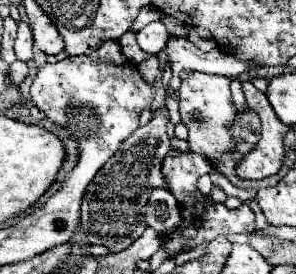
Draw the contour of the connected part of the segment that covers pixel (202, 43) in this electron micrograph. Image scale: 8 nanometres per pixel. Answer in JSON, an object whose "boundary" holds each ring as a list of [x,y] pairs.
{"boundary":[[[194,28],[190,29],[188,39],[194,43],[200,50],[204,52],[209,52],[216,48],[216,40],[211,39],[203,39],[200,36],[198,36],[197,32]]]}

